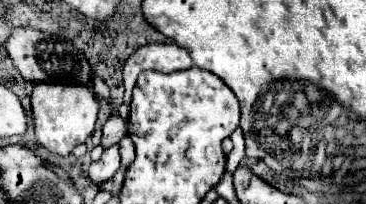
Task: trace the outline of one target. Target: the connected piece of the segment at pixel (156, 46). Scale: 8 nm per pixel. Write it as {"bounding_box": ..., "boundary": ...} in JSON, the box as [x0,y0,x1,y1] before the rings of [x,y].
{"bounding_box":[125,43,193,103],"boundary":[[[151,43],[145,47],[139,47],[127,61],[125,61],[125,103],[131,101],[131,91],[135,87],[137,75],[145,69],[161,71],[161,73],[173,73],[193,67],[193,61],[189,59],[189,53],[185,49],[179,49],[175,43]]]}

